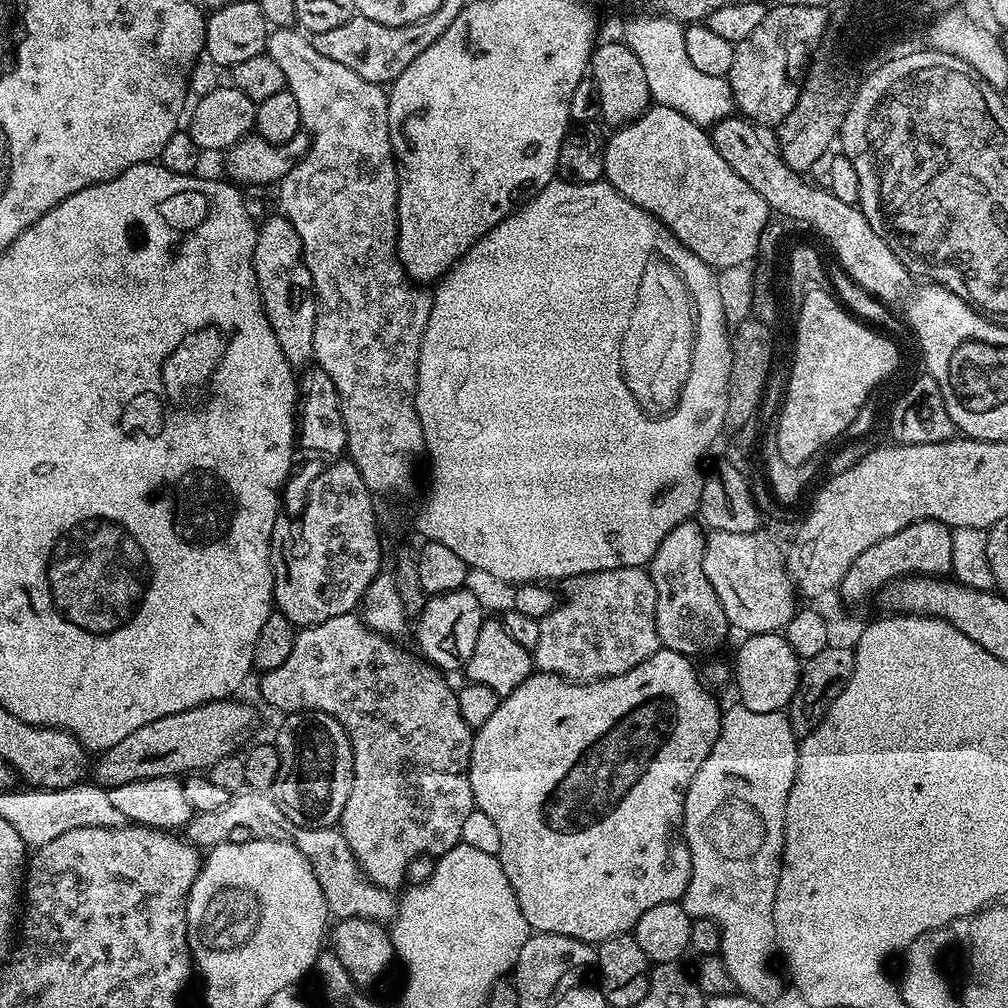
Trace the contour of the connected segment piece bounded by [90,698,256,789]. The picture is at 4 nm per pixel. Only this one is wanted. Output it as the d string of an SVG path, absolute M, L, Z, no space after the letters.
M240 698L215 700L202 706L194 706L190 710L182 710L178 714L170 714L166 718L158 718L158 722L146 722L146 726L138 726L134 734L126 734L122 742L114 742L114 746L104 749L91 761L90 776L101 788L126 786L126 782L138 782L146 778L183 777L185 774L196 774L211 768L220 758L226 758L237 751L236 748L252 732L252 723L256 720L256 712Z

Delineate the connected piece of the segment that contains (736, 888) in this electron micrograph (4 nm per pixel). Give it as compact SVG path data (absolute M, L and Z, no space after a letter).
M744 712L740 716L721 715L720 733L706 754L706 762L694 774L684 803L684 840L690 850L692 877L682 903L686 914L697 920L710 918L720 928L719 957L730 974L735 991L741 996L772 1006L782 983L771 968L772 952L777 951L774 930L774 898L780 881L784 854L786 798L794 786L798 766L798 737L784 712Z

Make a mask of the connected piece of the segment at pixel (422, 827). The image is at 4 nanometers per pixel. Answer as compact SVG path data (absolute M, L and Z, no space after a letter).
M356 612L338 614L338 618L326 618L326 622L313 624L310 628L302 628L297 631L294 638L294 650L290 650L290 658L282 662L274 670L263 673L260 680L260 696L272 708L277 708L280 714L293 712L325 712L336 719L348 732L348 741L352 747L352 785L350 786L350 798L346 798L346 806L342 806L342 814L338 821L340 833L350 844L350 850L358 862L358 866L364 871L364 876L372 884L379 888L396 890L396 887L404 880L408 872L408 864L415 862L419 856L432 856L439 858L446 854L455 844L461 843L462 825L474 809L474 794L470 790L470 778L468 767L470 766L470 754L472 753L472 738L474 730L466 726L466 720L462 714L458 714L458 698L453 685L448 685L445 673L439 668L432 667L427 660L419 655L411 656L399 648L395 639L383 636L380 632L374 632Z

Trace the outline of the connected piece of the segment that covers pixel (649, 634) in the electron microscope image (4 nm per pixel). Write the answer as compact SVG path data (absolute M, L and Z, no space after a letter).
M619 568L609 572L591 572L585 576L571 576L563 581L564 596L557 603L556 608L550 614L546 614L542 621L542 634L538 638L538 646L534 650L534 664L539 671L549 672L555 676L562 676L566 680L575 680L577 682L587 682L589 680L605 680L618 674L626 674L626 670L634 670L646 658L650 658L655 652L660 651L662 645L658 636L658 628L655 626L655 607L658 603L658 594L655 592L654 582L651 580L651 574L644 568Z

